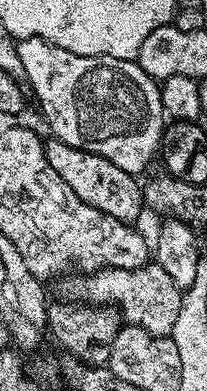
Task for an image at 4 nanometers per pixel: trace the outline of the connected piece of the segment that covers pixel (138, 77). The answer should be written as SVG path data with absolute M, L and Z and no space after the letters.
M43 38L18 40L17 57L19 62L23 62L24 79L29 80L31 92L33 87L33 92L41 103L41 112L53 131L50 133L56 139L67 142L67 146L99 154L107 158L107 162L119 166L119 170L134 174L141 174L155 160L161 146L161 135L167 127L167 115L161 101L158 81L151 79L136 60L71 54L71 50L63 50Z

